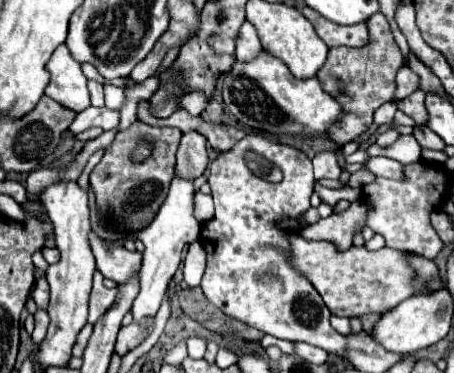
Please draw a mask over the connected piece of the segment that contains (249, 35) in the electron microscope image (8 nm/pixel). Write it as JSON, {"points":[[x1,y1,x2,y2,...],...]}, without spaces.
{"points":[[246,20,236,38,236,58,250,60,250,58,254,58,254,54,260,54,260,52,262,52,262,44,256,36,256,28]]}

